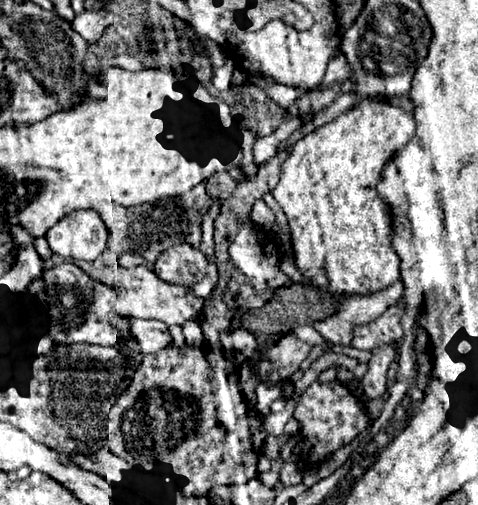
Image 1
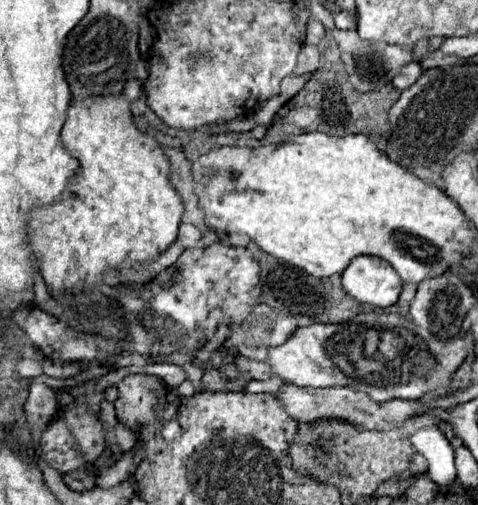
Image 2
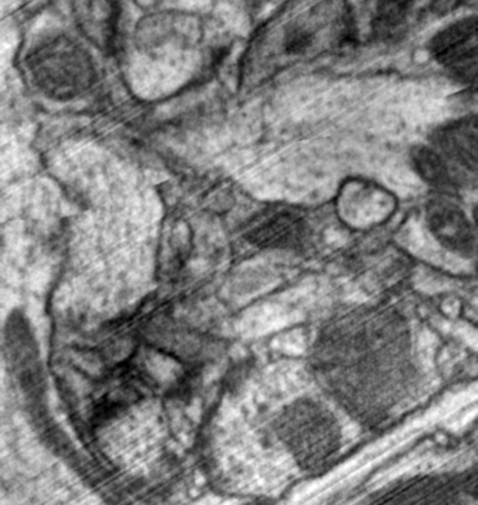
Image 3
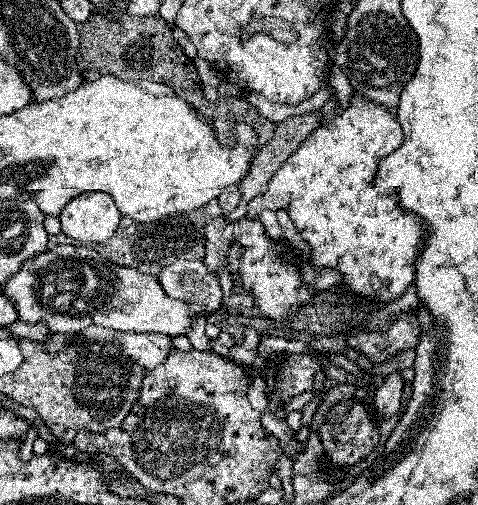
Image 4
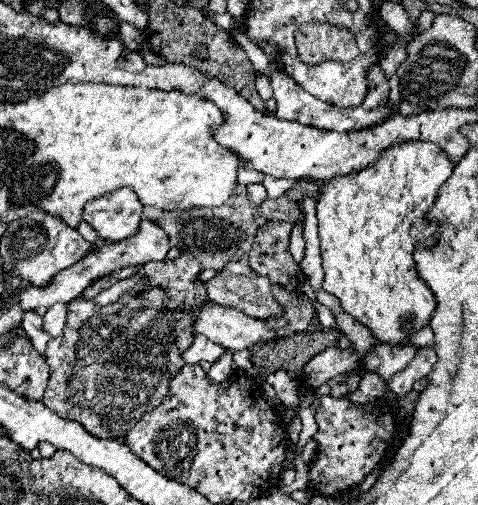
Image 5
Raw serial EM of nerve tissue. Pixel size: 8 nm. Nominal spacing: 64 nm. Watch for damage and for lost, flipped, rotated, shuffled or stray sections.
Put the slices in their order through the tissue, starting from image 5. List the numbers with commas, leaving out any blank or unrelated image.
5, 3, 1, 4, 2

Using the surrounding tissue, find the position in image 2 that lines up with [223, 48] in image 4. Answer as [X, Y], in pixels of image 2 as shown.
[253, 86]

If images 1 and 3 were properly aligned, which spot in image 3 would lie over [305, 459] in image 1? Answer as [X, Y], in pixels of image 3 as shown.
[159, 477]

